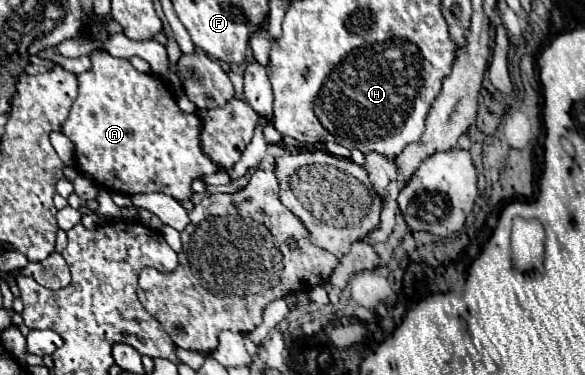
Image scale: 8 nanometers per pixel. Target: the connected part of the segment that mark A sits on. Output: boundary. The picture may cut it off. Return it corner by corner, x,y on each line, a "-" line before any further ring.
92,51
92,69
78,75
78,97
72,103
68,119
62,123
62,133
74,143
76,169
90,177
100,189
134,195
134,193
164,193
176,201
194,199
192,181
198,175
214,175
220,167
204,155
200,147
202,119
196,113
184,113
170,87
162,77
136,71
128,59
112,57
102,51

